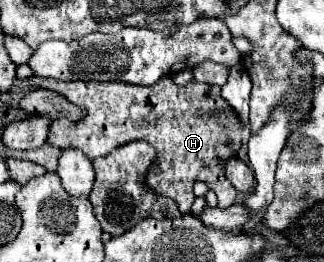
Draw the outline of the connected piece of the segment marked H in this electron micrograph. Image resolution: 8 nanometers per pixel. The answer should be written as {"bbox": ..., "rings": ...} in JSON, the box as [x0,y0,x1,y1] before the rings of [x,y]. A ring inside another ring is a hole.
{"bbox":[29,77,241,213],"rings":[[[33,77],[29,83],[55,91],[73,105],[87,109],[87,117],[77,123],[53,121],[47,143],[61,149],[75,147],[89,159],[97,159],[123,145],[123,141],[143,139],[151,143],[159,155],[159,165],[147,175],[149,187],[171,197],[181,213],[189,211],[193,205],[195,181],[205,181],[207,187],[215,191],[221,209],[235,203],[237,191],[223,175],[223,163],[237,155],[241,147],[241,127],[235,111],[223,101],[219,87],[197,81],[179,87],[171,77],[163,77],[151,87],[99,81],[57,81],[45,77]]]}

